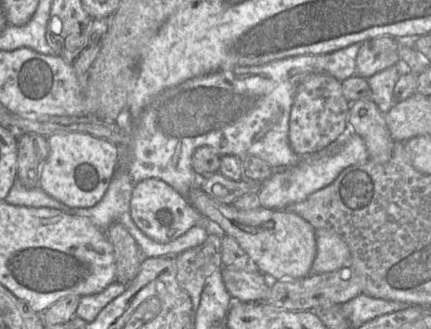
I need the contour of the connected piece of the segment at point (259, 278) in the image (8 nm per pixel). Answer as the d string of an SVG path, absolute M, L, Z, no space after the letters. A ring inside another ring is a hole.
M221 267L224 285L234 301L259 302L269 297L270 287L277 281L260 271L233 270Z

